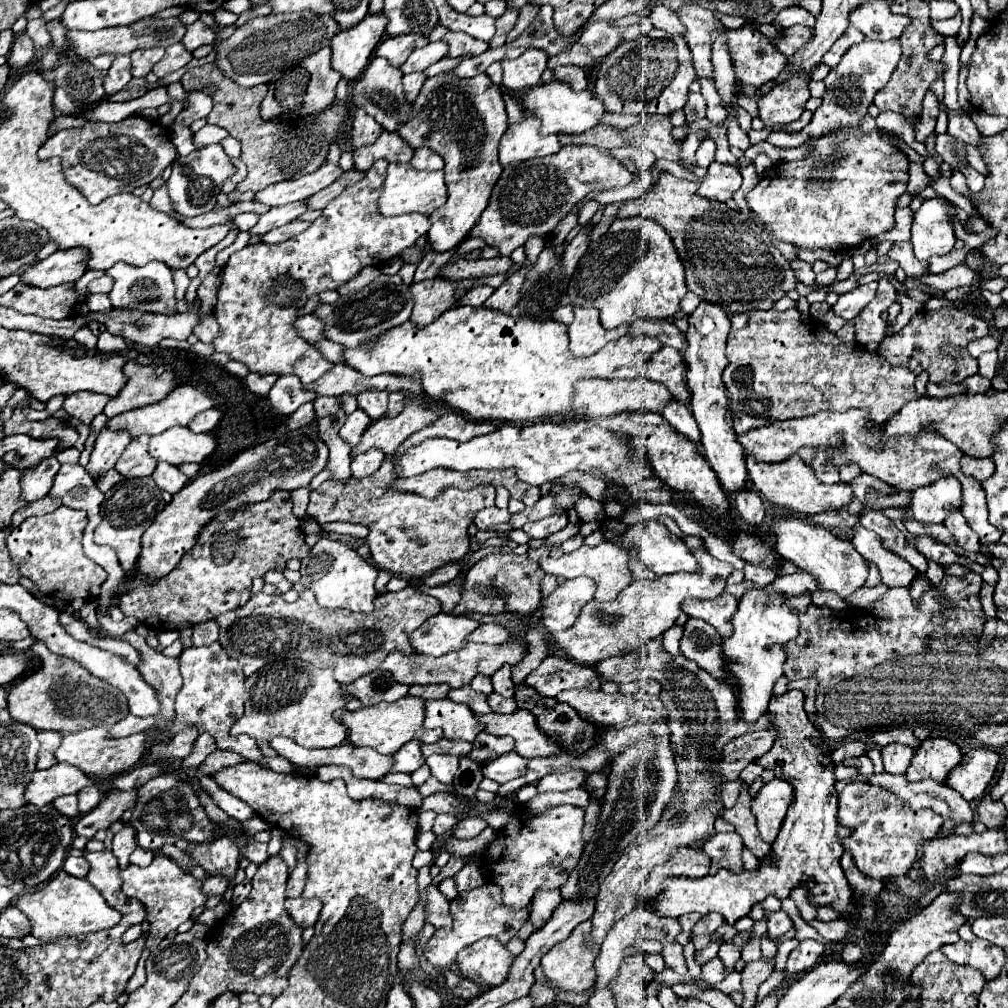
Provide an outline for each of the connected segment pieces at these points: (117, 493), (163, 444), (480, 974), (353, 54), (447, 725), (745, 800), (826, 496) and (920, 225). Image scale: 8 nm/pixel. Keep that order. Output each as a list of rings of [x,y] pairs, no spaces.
[[[151,477],[123,479],[105,493],[105,499],[101,503],[101,523],[95,527],[93,541],[99,545],[113,547],[117,551],[119,563],[127,575],[137,563],[137,557],[141,551],[141,535],[153,523],[153,519],[157,515],[157,507],[159,507],[159,511],[163,511],[165,501],[161,497],[161,489],[155,485],[155,481]]]
[[[171,427],[161,435],[151,437],[149,441],[149,455],[155,457],[157,461],[165,461],[171,465],[179,465],[179,463],[201,463],[211,451],[215,449],[215,437],[213,435],[205,435],[205,433],[193,433],[189,427]]]
[[[483,937],[459,953],[457,967],[465,979],[483,983],[483,987],[495,987],[507,979],[513,961],[515,955],[503,943]]]
[[[379,13],[367,15],[359,27],[339,31],[331,39],[331,67],[341,73],[343,79],[355,83],[363,75],[373,49],[379,45],[385,25],[387,19],[383,13]]]
[[[439,699],[439,701],[427,701],[427,713],[425,723],[427,729],[443,729],[445,739],[463,739],[473,741],[485,725],[475,719],[469,707],[463,707],[461,703],[453,703],[451,699]]]
[[[743,783],[735,807],[723,809],[723,811],[719,813],[719,817],[725,819],[727,823],[731,823],[731,825],[735,827],[735,833],[739,833],[739,835],[743,837],[745,847],[749,847],[759,859],[767,859],[767,855],[769,855],[769,851],[771,851],[771,845],[767,845],[767,843],[761,839],[761,835],[759,835],[759,831],[757,831],[757,827],[755,827],[755,817],[753,817],[749,805],[751,805],[749,785]]]
[[[747,455],[747,471],[749,471],[749,477],[751,477],[755,489],[769,503],[791,509],[793,513],[799,513],[799,515],[841,509],[841,507],[847,507],[851,497],[853,497],[853,491],[845,483],[837,483],[837,485],[819,483],[815,479],[813,471],[803,463],[803,459],[799,455],[793,455],[791,459],[781,461],[781,463],[759,463],[755,459],[755,455]]]
[[[939,197],[925,199],[913,213],[911,245],[917,259],[927,261],[933,255],[947,255],[953,249],[955,233],[949,225],[949,215],[955,215],[955,211],[947,211]]]

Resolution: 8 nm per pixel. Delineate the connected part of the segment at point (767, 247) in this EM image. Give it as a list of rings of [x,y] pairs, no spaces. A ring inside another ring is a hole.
[[[661,171],[651,193],[647,193],[643,201],[625,201],[615,217],[625,219],[641,215],[663,225],[685,265],[689,291],[701,299],[723,303],[731,307],[731,313],[771,309],[775,301],[779,301],[787,291],[795,289],[797,279],[789,263],[749,215],[737,213],[725,203],[719,203],[717,211],[713,201],[697,195],[697,187],[699,183],[683,181],[667,171]]]

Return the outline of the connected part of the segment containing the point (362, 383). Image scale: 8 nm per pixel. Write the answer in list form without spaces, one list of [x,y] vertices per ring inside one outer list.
[[[339,363],[331,371],[327,371],[323,377],[319,377],[315,383],[303,385],[307,391],[315,391],[317,395],[341,395],[343,391],[357,395],[359,391],[365,389],[385,389],[385,391],[409,391],[413,395],[423,395],[419,387],[419,379],[399,379],[397,375],[375,375],[375,377],[365,377],[357,369]]]

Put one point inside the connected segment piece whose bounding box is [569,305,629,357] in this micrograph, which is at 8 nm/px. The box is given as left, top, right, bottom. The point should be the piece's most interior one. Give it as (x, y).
(587, 336)

